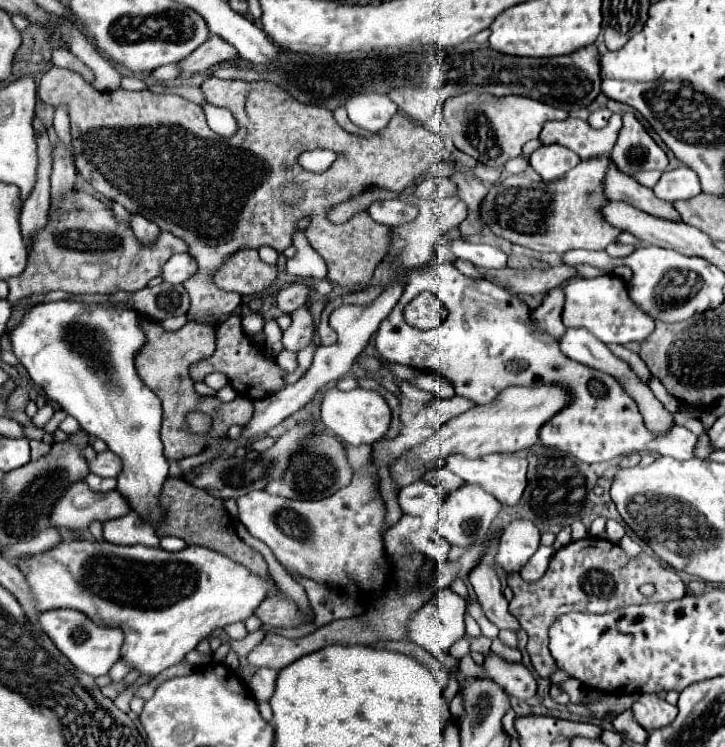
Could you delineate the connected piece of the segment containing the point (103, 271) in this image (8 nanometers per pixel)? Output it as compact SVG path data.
M71 191L61 201L61 217L49 221L45 229L33 239L27 267L15 279L9 279L9 305L12 314L3 335L11 330L23 317L25 307L17 301L31 295L46 294L51 291L65 293L101 293L111 295L115 291L139 291L147 287L149 279L161 275L163 265L171 255L187 251L183 239L161 231L157 243L145 249L133 235L129 225L119 223L113 217L113 211L107 209L99 199L91 197L85 191Z

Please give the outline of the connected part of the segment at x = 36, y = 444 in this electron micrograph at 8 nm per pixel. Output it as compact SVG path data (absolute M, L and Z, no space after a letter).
M37 439L31 441L31 459L33 461L39 459L39 457L43 457L43 455L47 455L49 451L51 451L49 443L43 443L43 441L37 441Z

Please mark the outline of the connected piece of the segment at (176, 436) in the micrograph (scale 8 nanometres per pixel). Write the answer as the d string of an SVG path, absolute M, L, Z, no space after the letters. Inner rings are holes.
M143 317L143 329L147 335L147 345L135 359L137 375L141 381L161 399L163 403L163 425L161 425L161 441L165 445L167 459L183 459L189 455L201 453L211 439L227 437L231 425L245 425L253 415L253 401L247 397L237 397L229 403L221 403L213 397L201 397L193 389L193 379L189 375L189 367L197 361L207 359L215 351L215 333L197 333L197 329L179 329L173 333L157 327L149 317ZM191 411L201 411L211 417L213 427L205 433L193 433L187 427L187 415Z

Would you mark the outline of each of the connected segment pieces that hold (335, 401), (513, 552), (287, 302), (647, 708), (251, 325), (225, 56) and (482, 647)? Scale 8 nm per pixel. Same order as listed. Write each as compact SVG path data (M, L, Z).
M329 389L323 397L321 405L321 419L327 429L331 429L337 437L341 437L349 445L373 445L375 441L383 439L389 423L391 423L391 411L385 399L377 391L367 389L353 389L353 391L339 391Z
M515 519L503 529L495 561L507 573L519 571L527 563L527 559L537 551L537 547L539 547L537 527L531 521Z
M293 283L291 287L287 289L281 289L277 293L277 307L283 311L283 313L293 313L297 307L305 305L307 303L307 293L309 289L303 285L303 283Z
M645 693L641 695L635 703L633 703L633 713L637 723L647 729L647 731L655 731L661 727L667 727L669 723L673 723L673 719L677 717L677 707L667 703L665 699L659 699L653 693Z
M247 304L243 305L241 323L244 331L250 334L256 334L262 331L265 319L259 313L250 313L250 309Z
M211 35L201 47L197 47L197 51L193 51L187 59L179 61L179 65L181 65L181 71L187 71L187 73L203 73L217 63L235 61L237 57L239 57L237 51L233 51L229 43Z
M465 635L469 641L471 641L471 651L479 651L479 653L489 653L489 649L491 649L491 639L487 639L487 637L477 637L477 639L473 639L473 637L469 637L469 635Z

